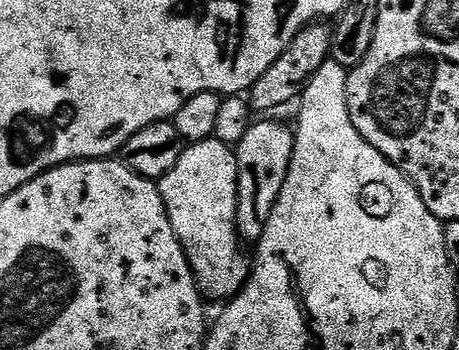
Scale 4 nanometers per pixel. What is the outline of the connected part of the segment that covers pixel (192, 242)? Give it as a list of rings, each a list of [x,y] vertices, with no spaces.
[[[213,138],[187,143],[176,166],[172,166],[172,170],[168,170],[168,174],[164,174],[162,179],[157,181],[157,186],[166,207],[168,222],[172,222],[172,230],[176,230],[176,238],[188,258],[190,269],[198,283],[198,291],[209,299],[211,296],[214,300],[222,300],[221,302],[233,300],[234,295],[246,285],[252,263],[251,257],[242,253],[244,244],[238,238],[236,226],[238,158],[235,149]]]

